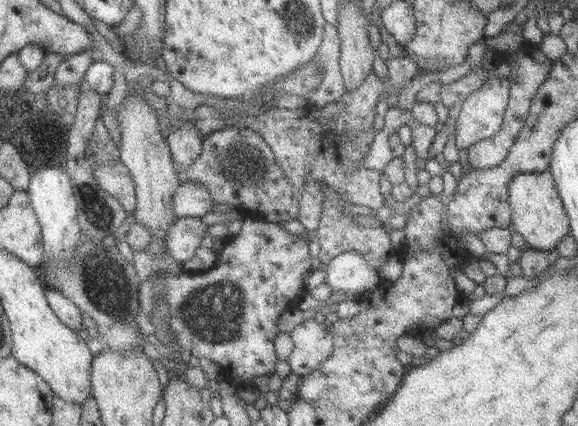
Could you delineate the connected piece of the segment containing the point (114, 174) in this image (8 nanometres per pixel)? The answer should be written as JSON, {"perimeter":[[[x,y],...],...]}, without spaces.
{"perimeter":[[[121,161],[94,169],[94,176],[101,189],[119,201],[128,214],[134,213],[137,207],[136,189],[130,171]]]}

